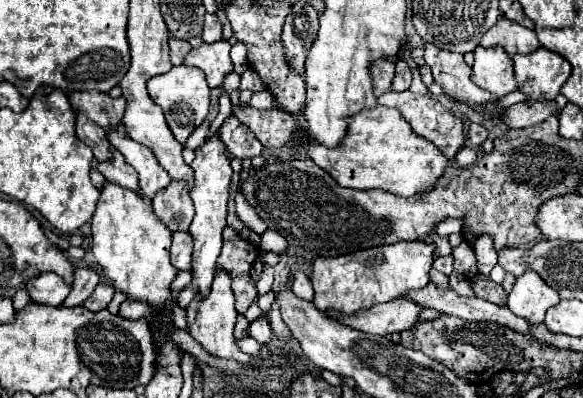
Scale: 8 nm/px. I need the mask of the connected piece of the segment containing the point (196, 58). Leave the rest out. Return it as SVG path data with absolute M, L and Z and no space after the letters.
M216 41L216 43L202 43L198 49L192 49L184 57L184 65L198 67L204 71L208 79L208 87L220 87L224 81L224 75L232 71L230 61L230 43L228 41Z

